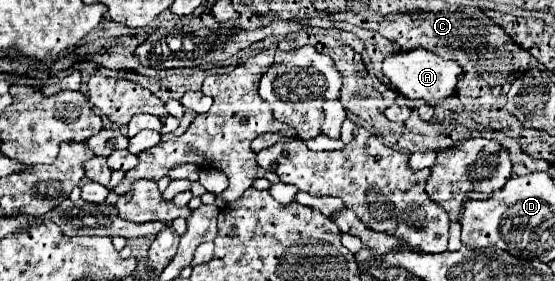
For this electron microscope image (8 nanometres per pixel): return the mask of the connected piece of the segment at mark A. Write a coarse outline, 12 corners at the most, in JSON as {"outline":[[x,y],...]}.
{"outline":[[426,49],[392,53],[384,75],[430,107],[456,93],[462,73]]}

